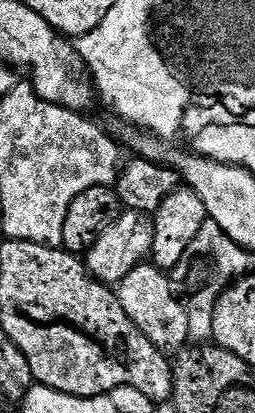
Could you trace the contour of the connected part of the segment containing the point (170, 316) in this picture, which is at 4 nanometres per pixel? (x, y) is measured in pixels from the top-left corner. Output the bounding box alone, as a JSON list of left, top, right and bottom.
[115,262,190,354]

